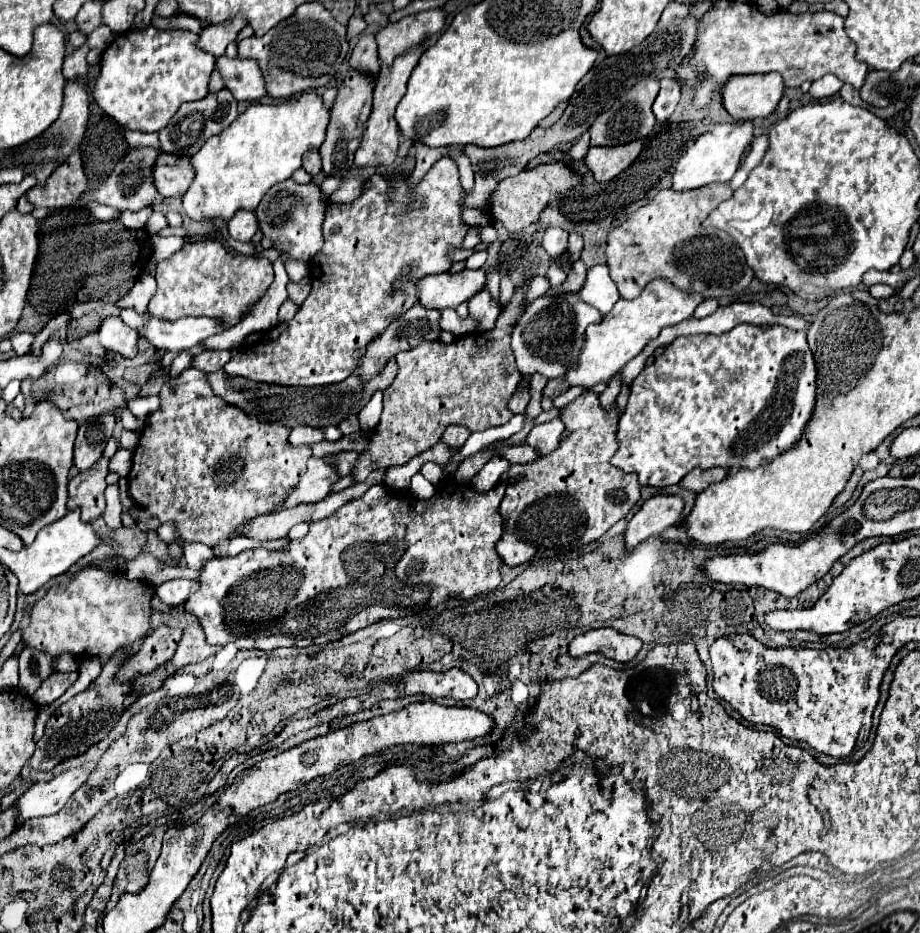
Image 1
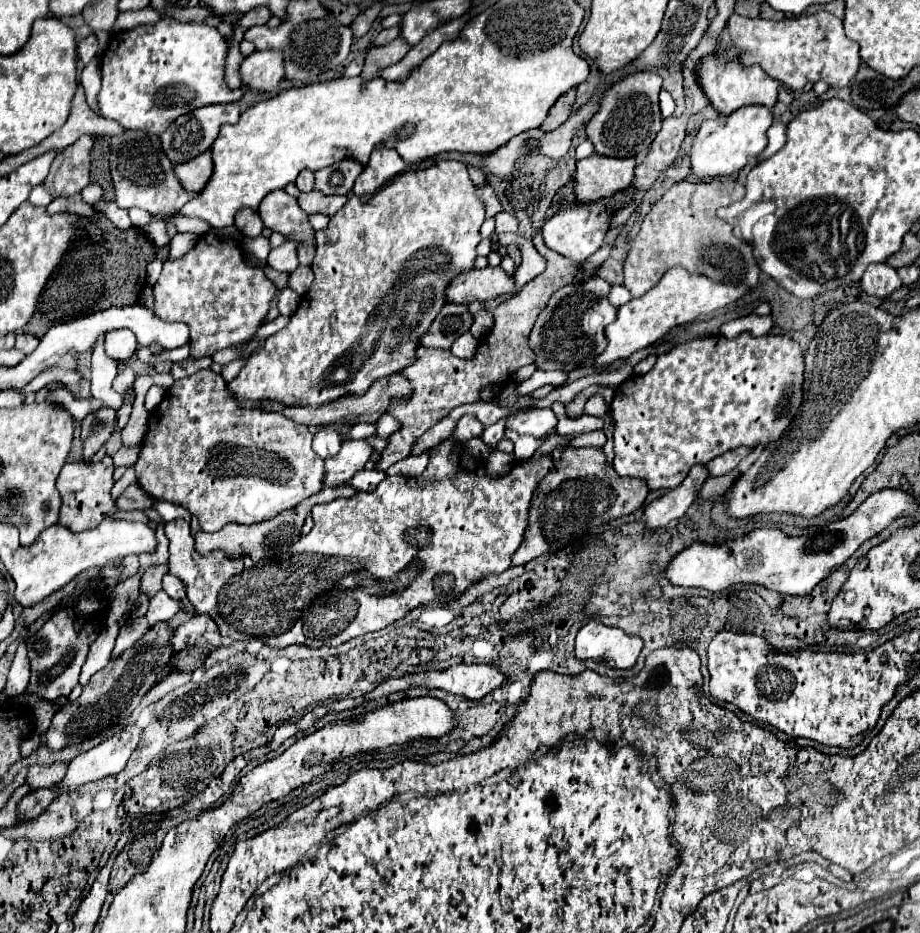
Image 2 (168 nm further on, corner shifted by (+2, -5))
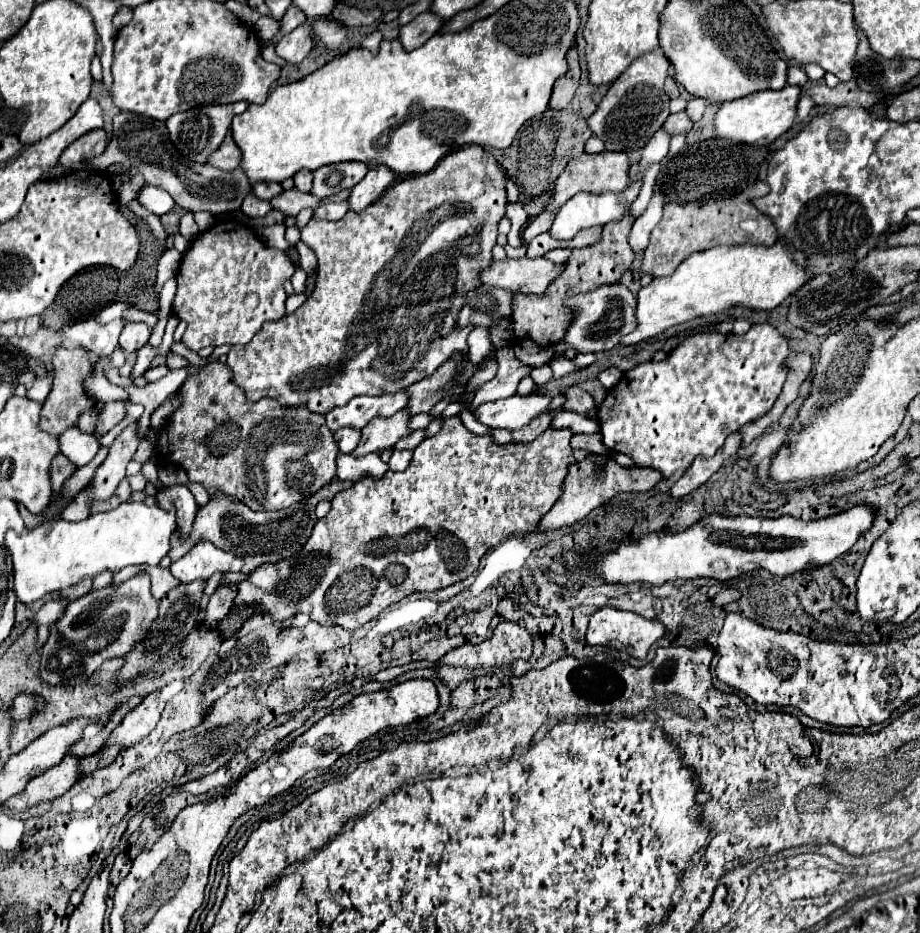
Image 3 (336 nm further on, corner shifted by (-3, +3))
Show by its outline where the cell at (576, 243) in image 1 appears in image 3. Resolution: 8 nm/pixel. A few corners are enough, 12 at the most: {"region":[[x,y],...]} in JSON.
{"region":[[686,112],[668,116],[664,122],[672,136],[692,128]]}

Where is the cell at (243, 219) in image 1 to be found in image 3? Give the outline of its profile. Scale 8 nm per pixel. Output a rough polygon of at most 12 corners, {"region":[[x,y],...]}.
{"region":[[252,192],[244,198],[242,212],[262,218],[272,210],[270,202]]}

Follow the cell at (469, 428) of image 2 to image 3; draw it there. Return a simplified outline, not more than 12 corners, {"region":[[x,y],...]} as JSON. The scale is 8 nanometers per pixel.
{"region":[[512,346],[496,352],[496,376],[478,388],[478,402],[508,398],[532,366],[514,356]]}

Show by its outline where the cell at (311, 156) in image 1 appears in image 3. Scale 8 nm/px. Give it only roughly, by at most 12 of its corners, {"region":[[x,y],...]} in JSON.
{"region":[[298,170],[294,186],[300,192],[310,192],[312,172]]}

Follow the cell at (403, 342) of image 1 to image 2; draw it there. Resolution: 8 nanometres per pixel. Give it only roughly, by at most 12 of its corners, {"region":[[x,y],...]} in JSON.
{"region":[[445,304],[421,338],[425,348],[451,348],[471,326],[467,306]]}

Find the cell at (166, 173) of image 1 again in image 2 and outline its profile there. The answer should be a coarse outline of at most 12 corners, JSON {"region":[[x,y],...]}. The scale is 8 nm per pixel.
{"region":[[207,150],[189,162],[173,164],[187,192],[201,192],[213,174]]}

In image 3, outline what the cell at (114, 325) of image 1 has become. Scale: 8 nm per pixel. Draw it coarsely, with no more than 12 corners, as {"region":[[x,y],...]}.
{"region":[[128,322],[120,334],[124,352],[140,350],[150,338],[142,322]]}

